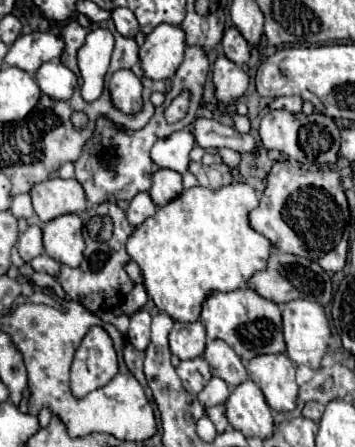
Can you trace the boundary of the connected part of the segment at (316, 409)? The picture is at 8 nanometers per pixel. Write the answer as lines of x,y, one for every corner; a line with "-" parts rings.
308,402
302,410
302,416
314,420
314,422
320,422
320,416
322,416
322,406
318,402

